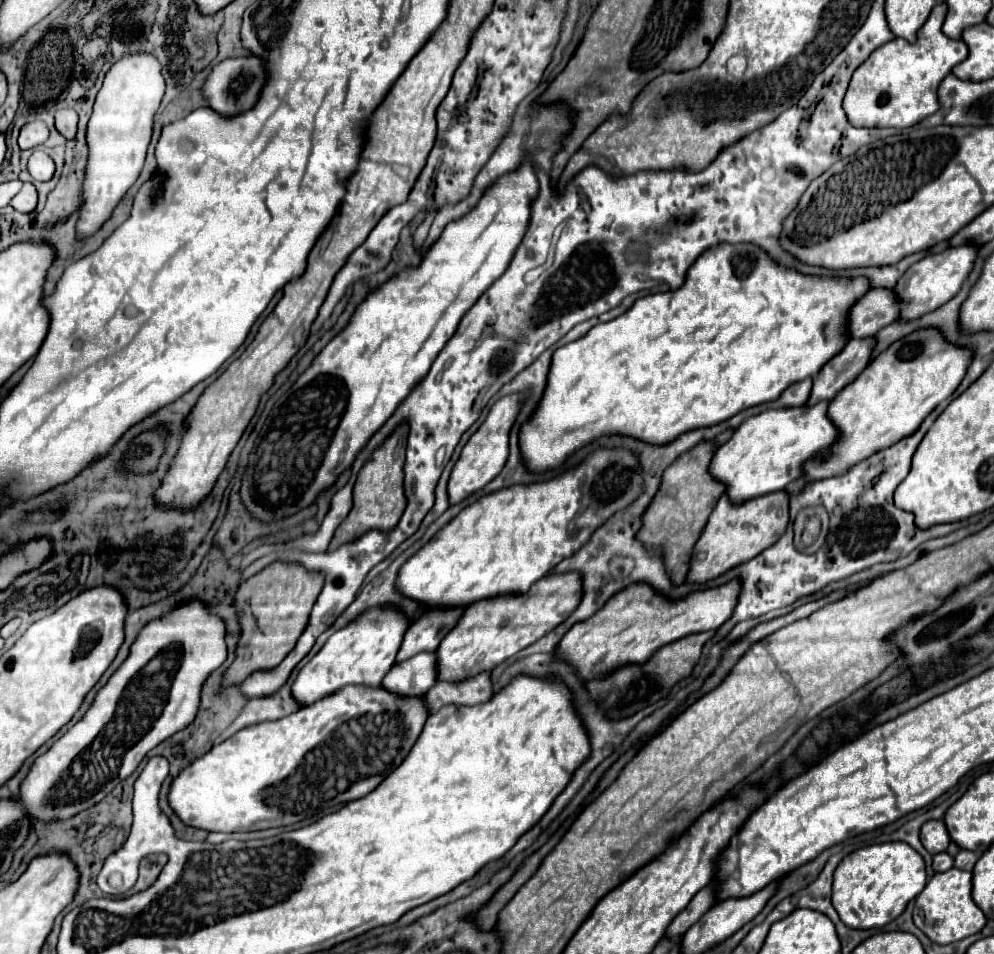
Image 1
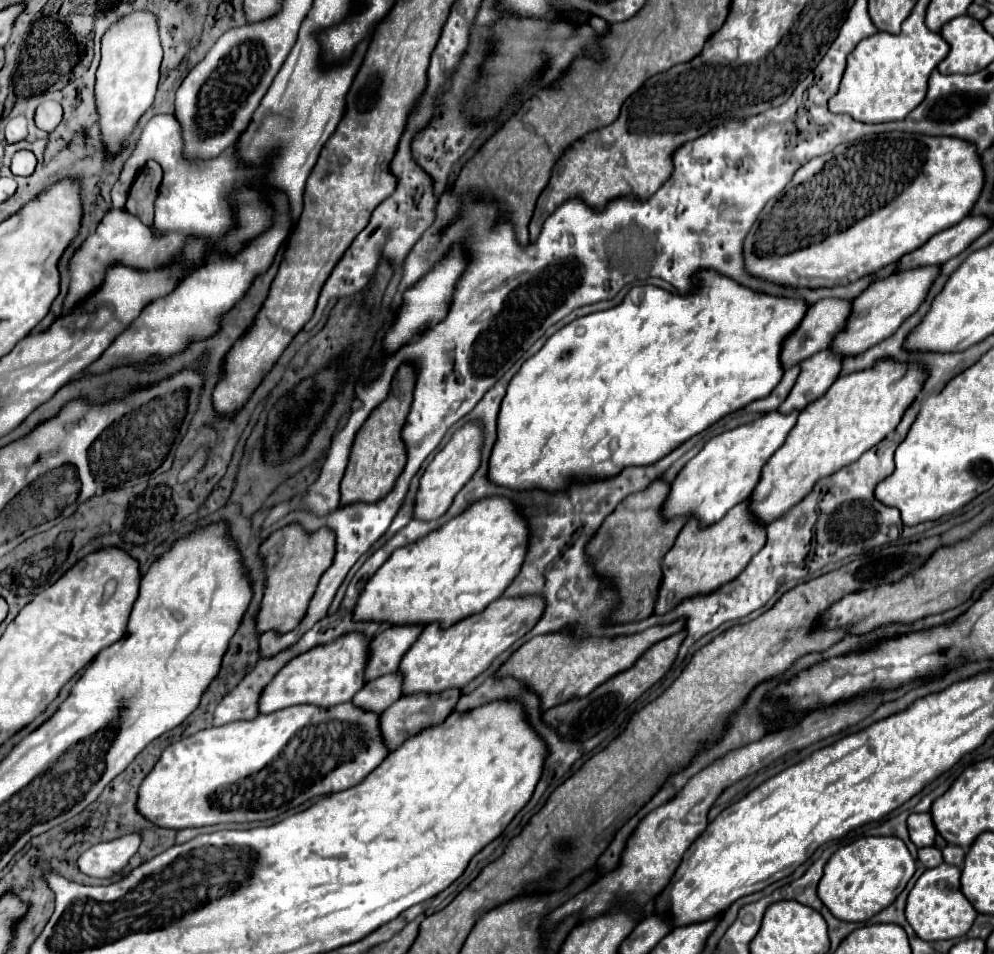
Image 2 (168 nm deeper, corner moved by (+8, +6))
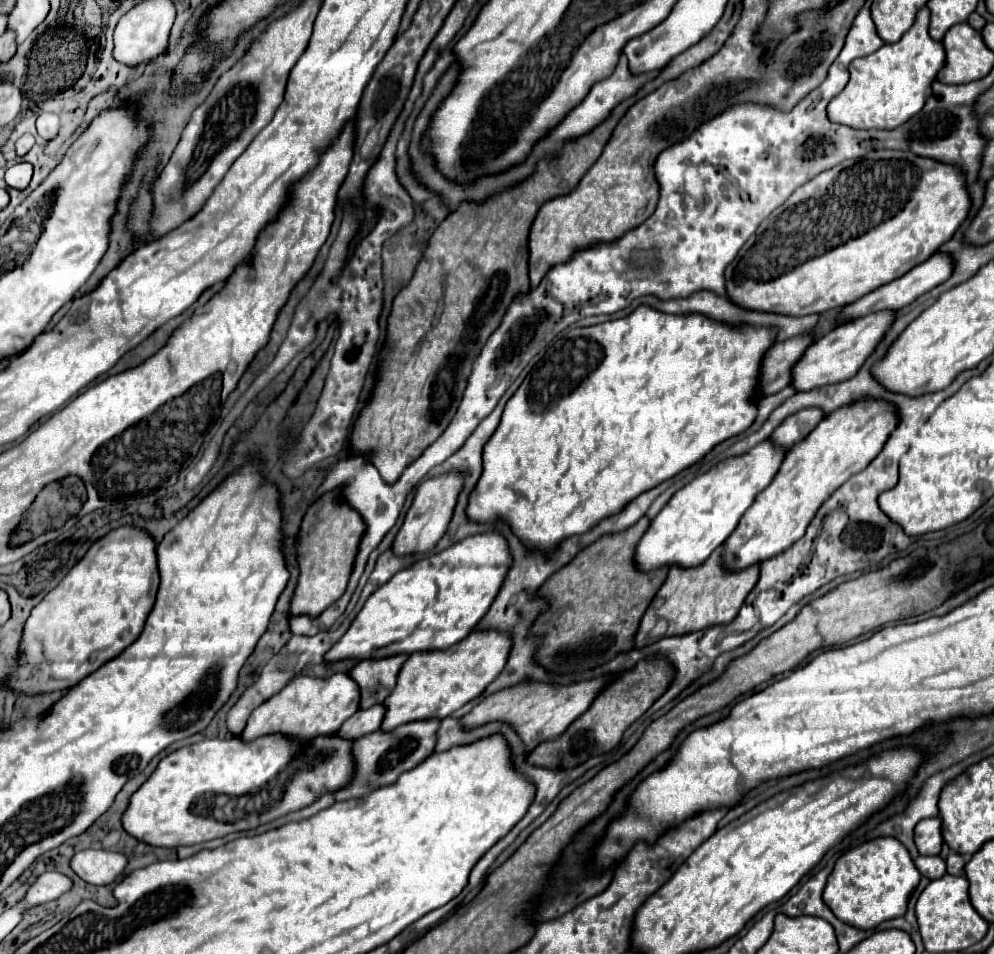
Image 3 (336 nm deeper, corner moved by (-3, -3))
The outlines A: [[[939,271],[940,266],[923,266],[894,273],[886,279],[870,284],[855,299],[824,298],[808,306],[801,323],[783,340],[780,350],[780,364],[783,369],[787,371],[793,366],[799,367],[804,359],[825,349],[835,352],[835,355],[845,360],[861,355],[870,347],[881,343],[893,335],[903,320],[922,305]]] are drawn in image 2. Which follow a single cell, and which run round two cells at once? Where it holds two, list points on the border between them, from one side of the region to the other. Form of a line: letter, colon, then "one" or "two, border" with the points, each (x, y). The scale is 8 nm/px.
A: two, border (852, 300), (848, 317), (844, 325), (831, 338), (827, 346), (828, 348)

